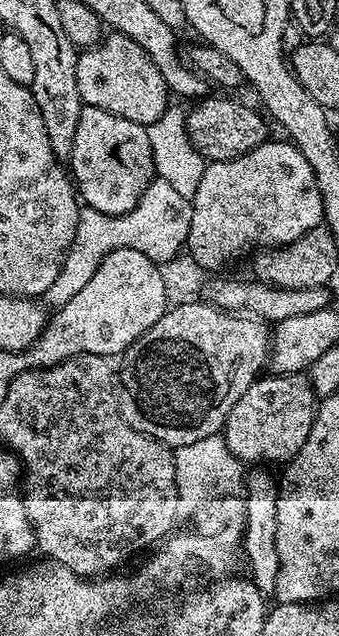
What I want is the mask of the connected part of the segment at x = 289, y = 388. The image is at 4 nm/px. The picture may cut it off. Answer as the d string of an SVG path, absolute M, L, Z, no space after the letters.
M271 374L270 379L259 377L252 386L232 405L232 413L228 413L224 428L224 438L228 449L237 459L246 465L271 465L279 463L285 465L300 453L300 445L308 441L308 433L312 433L312 421L316 410L316 396L305 374L276 375Z

